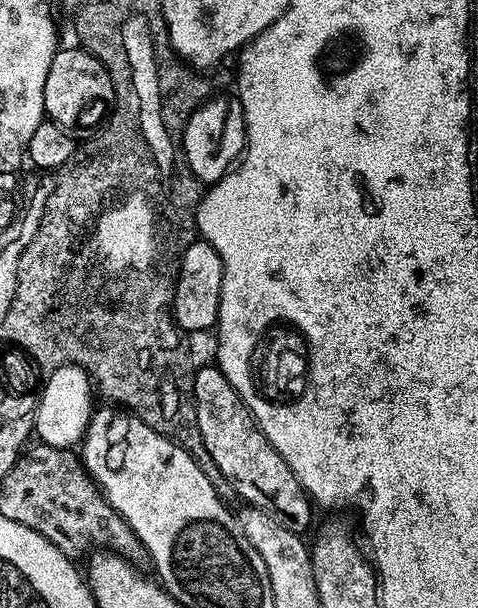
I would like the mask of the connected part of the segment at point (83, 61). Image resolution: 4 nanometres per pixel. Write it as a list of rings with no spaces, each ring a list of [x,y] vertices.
[[[62,47],[55,58],[51,58],[51,70],[47,70],[47,86],[43,86],[46,117],[54,120],[60,128],[74,133],[84,128],[96,129],[106,119],[107,109],[115,101],[115,86],[107,66],[103,66],[103,62],[99,62],[99,58],[95,58],[84,47],[76,47]]]

